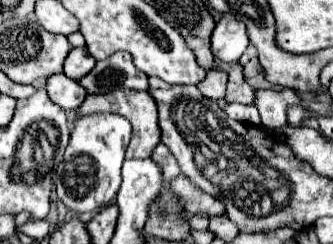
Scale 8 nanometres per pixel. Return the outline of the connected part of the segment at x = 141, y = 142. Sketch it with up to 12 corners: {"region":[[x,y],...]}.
{"region":[[148,92],[86,96],[76,116],[114,112],[130,120],[126,158],[150,158],[160,142]]}

